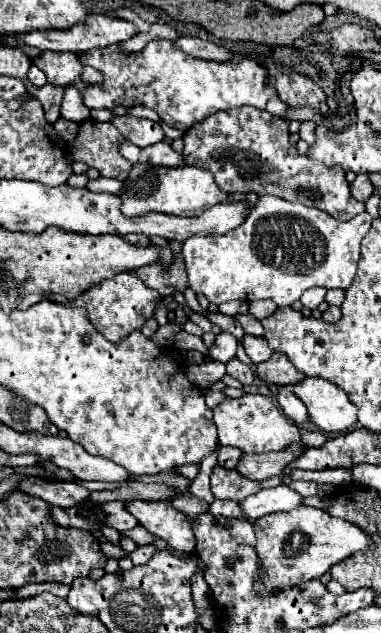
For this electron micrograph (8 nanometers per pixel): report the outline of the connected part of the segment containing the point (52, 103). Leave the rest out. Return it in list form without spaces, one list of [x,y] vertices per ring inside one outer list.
[[[50,83],[43,87],[28,85],[28,92],[42,104],[47,122],[54,124],[60,118],[60,105],[64,95],[64,88]]]

